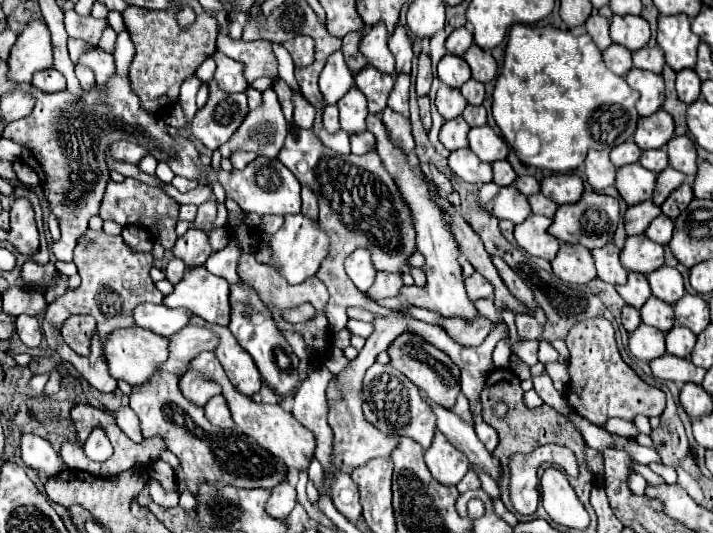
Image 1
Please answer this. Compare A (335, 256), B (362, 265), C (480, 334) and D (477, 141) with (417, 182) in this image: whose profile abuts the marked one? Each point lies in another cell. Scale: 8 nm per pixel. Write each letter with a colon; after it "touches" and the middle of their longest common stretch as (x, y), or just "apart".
A: touches (401, 195)
B: apart
C: touches (461, 318)
D: apart

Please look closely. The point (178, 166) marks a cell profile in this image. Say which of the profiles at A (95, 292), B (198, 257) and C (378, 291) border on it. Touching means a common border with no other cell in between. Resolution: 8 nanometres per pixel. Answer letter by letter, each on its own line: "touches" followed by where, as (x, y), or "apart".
A: touches (76, 242)
B: apart
C: apart

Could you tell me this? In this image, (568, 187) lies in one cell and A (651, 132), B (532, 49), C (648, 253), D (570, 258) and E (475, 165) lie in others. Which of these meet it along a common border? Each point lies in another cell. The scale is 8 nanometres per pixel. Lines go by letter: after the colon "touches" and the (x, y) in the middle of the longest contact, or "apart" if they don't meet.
A: apart
B: touches (560, 173)
C: apart
D: apart
E: apart

